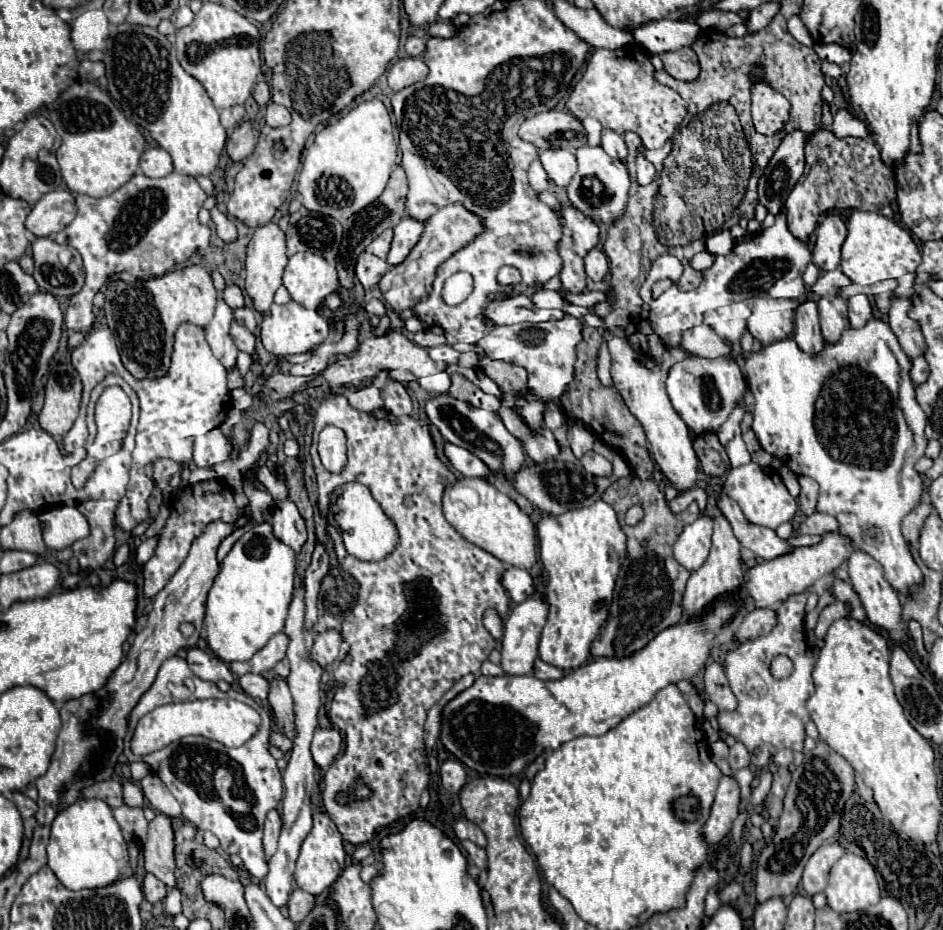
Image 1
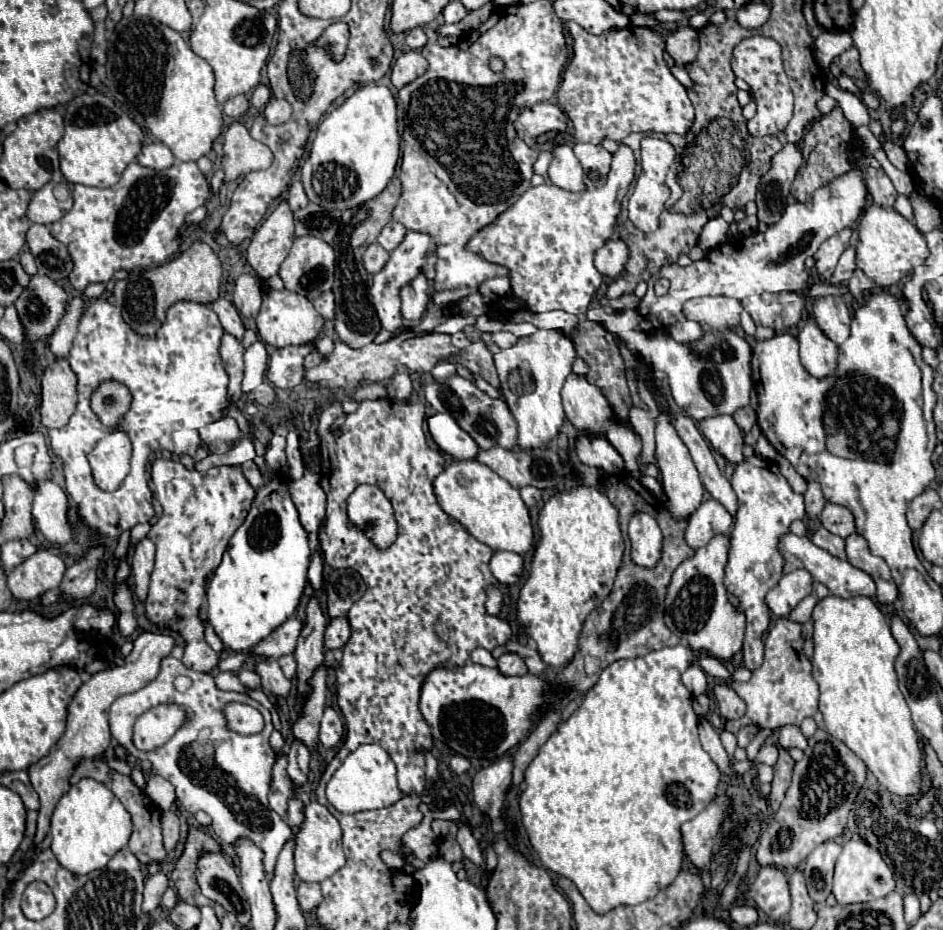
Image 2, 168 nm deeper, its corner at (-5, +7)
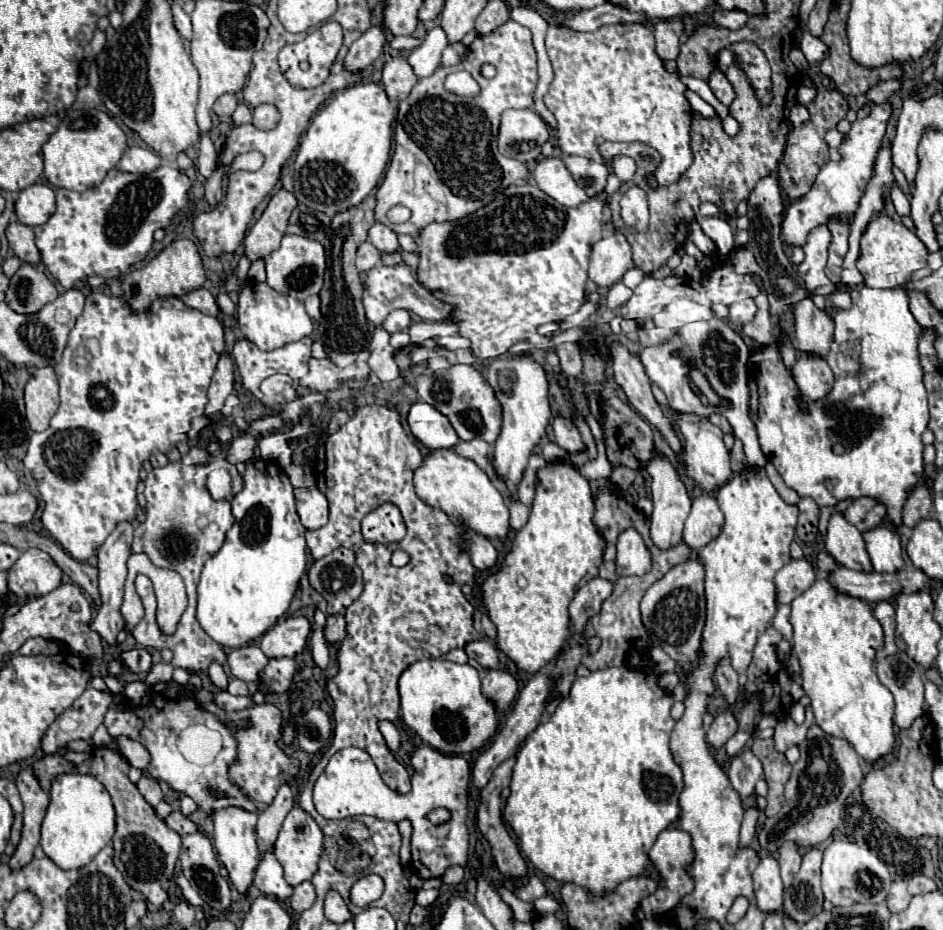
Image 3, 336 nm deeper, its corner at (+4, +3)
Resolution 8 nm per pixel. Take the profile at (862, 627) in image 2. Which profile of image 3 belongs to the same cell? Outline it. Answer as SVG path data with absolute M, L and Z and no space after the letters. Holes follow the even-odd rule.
M817 578L801 596L797 596L791 604L789 622L793 626L793 654L801 664L803 690L811 698L811 708L815 714L815 722L827 734L847 738L857 754L865 762L873 762L891 752L895 746L893 734L893 696L879 682L875 674L875 652L883 642L883 628L873 616L867 602L841 594L827 578Z

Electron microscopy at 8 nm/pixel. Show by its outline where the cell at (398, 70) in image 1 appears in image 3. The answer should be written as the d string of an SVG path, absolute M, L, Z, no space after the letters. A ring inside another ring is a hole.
M403 56L391 58L383 68L383 88L389 96L389 100L405 100L411 92L411 88L417 84L417 76L413 70L409 70L409 64Z

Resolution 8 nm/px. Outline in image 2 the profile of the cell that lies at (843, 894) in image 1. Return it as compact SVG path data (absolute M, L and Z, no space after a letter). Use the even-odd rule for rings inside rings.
M862 838L848 840L844 844L844 850L836 862L834 870L834 888L832 894L840 904L858 904L858 902L870 902L874 898L882 898L894 890L894 874L888 868L888 864L882 860L878 850L872 850Z

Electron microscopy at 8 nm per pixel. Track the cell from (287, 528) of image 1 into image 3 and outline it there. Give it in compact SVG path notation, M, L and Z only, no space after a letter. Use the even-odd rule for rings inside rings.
M297 488L297 512L301 516L301 524L309 530L321 528L327 524L327 498L319 492L319 488Z

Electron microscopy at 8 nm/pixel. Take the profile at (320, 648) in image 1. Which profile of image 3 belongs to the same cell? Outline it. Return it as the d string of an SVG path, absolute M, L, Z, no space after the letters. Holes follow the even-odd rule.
M335 614L335 616L327 616L327 626L325 626L325 640L329 644L339 642L345 638L345 618L343 614Z

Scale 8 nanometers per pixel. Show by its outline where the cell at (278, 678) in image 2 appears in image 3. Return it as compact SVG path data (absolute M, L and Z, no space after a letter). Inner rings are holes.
M243 646L231 650L227 664L231 674L243 682L257 682L257 674L265 668L267 656L261 652L259 646Z

